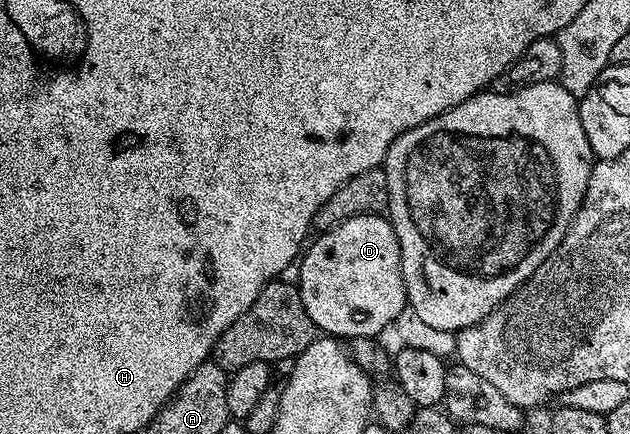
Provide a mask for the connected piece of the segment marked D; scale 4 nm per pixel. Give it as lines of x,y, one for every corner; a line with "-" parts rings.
383,215
353,217
315,238
310,240
300,258
301,275
298,289
301,301
305,301
305,313
309,313
320,332
343,341
366,335
382,336
385,328
408,306
407,290
403,284
399,238
391,227
390,218

